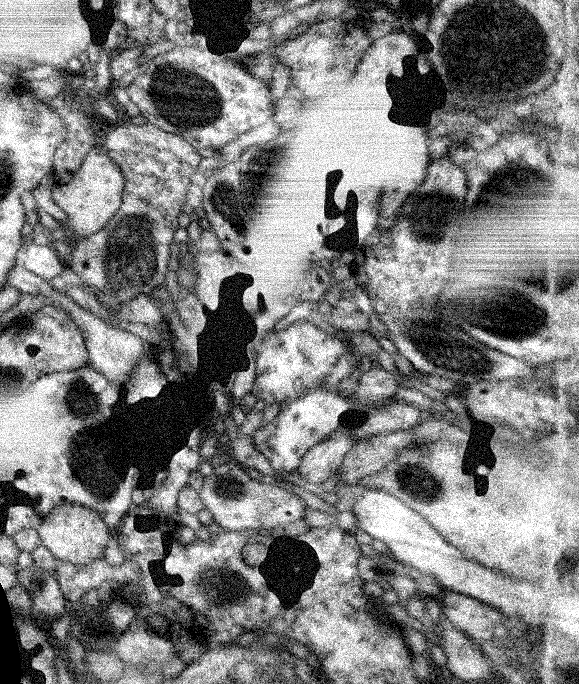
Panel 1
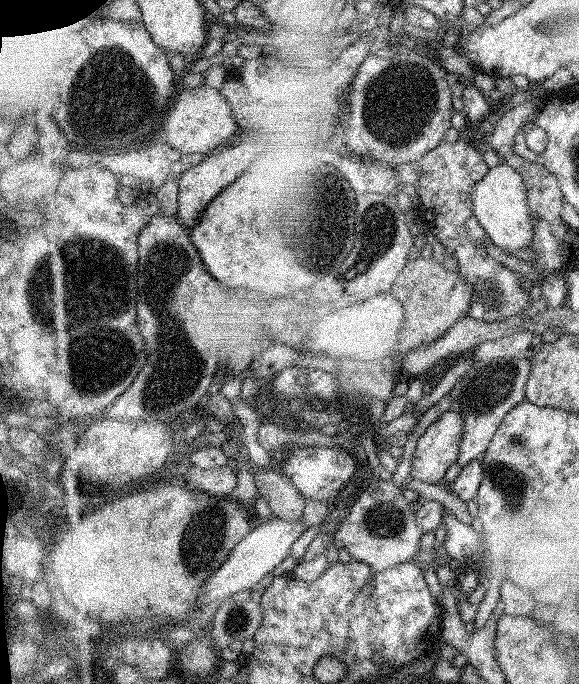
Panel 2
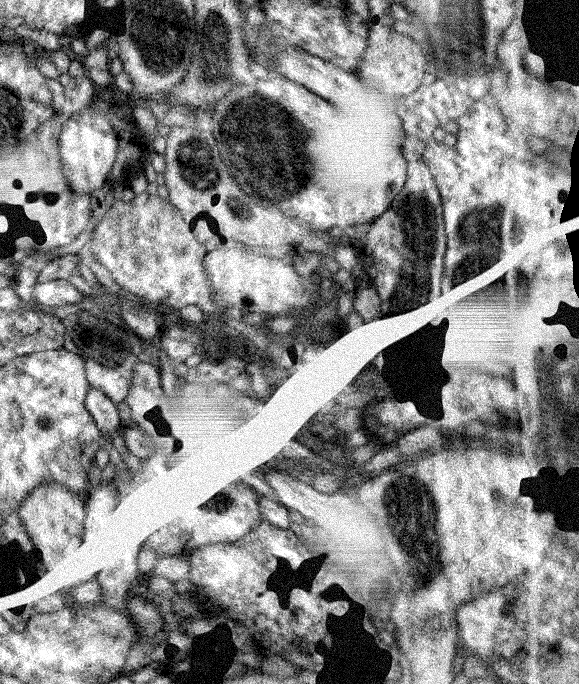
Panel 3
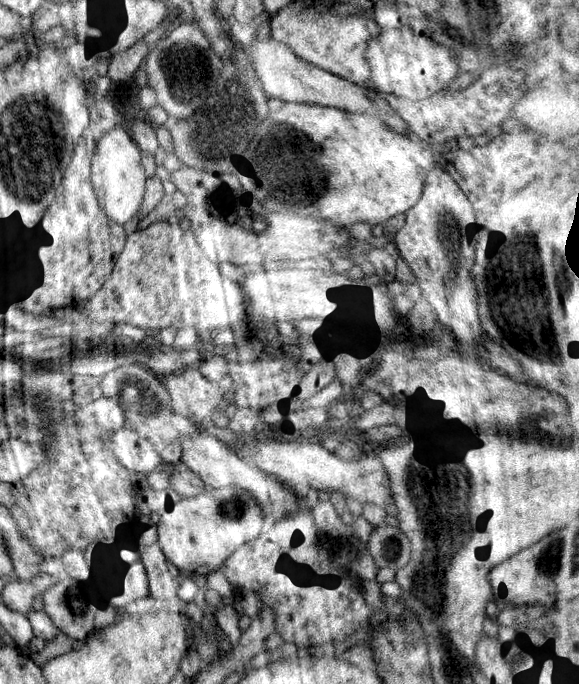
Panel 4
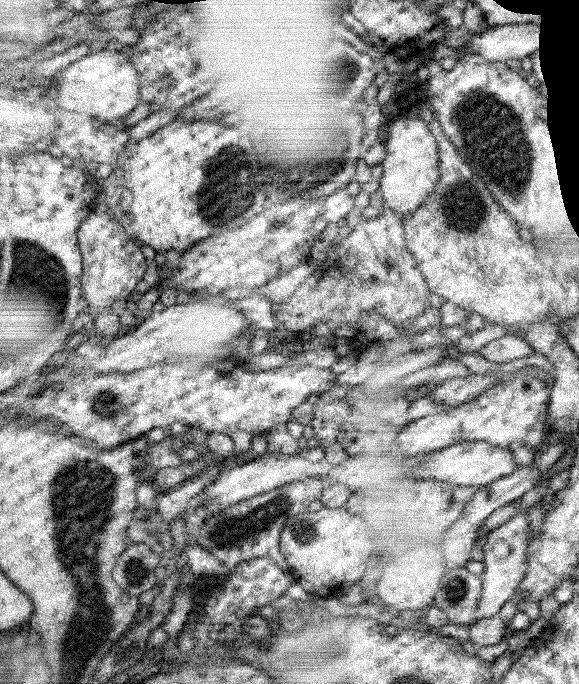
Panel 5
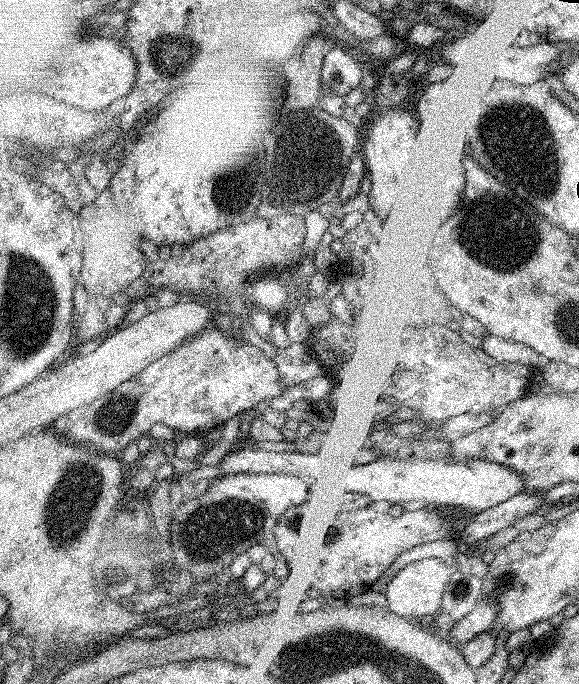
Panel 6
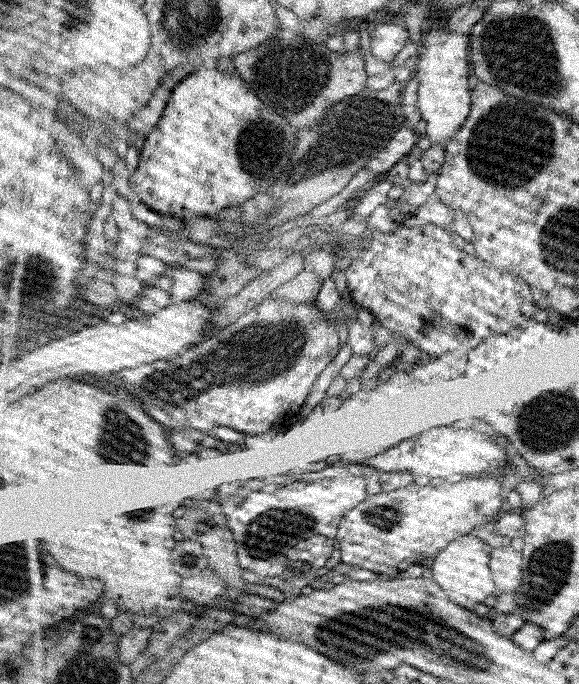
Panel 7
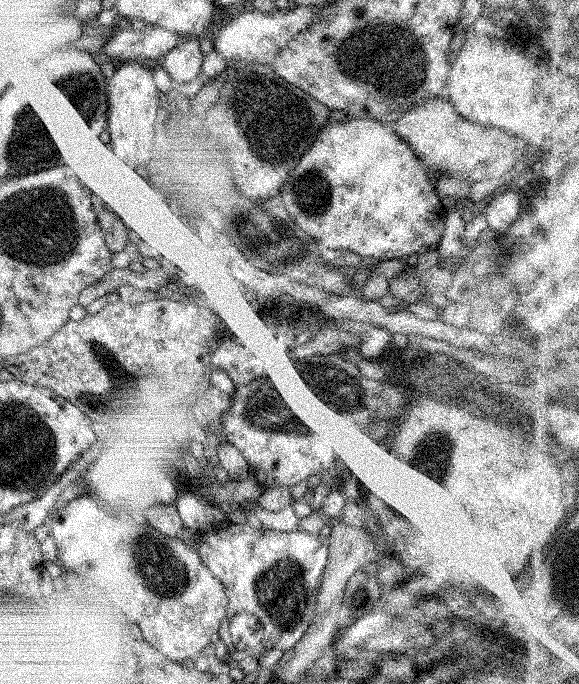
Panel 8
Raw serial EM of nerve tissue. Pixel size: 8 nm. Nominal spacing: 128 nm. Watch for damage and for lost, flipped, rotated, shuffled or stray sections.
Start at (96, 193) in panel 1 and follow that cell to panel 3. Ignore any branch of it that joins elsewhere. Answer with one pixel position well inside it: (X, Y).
(85, 148)

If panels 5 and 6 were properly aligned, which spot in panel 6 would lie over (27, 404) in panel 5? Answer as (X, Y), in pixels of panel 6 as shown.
(35, 423)

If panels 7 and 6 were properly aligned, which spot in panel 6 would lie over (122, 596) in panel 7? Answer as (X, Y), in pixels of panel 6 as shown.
(23, 605)

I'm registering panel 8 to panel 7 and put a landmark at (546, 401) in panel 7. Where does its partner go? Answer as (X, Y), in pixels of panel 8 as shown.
(19, 421)

